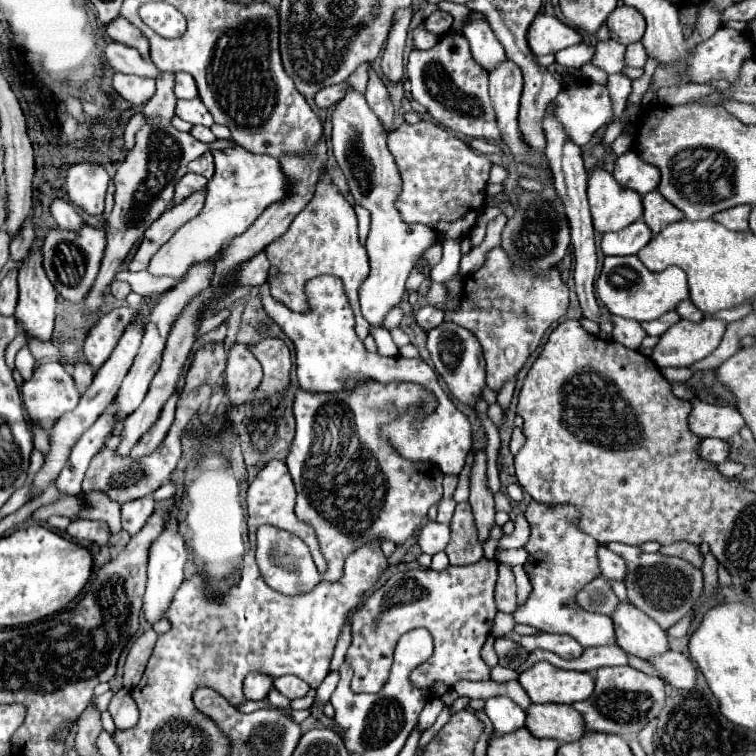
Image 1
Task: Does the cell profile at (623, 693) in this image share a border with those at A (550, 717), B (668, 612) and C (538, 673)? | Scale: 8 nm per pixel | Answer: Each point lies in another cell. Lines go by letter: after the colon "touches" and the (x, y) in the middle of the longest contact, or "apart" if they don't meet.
A: touches (580, 714)
B: apart
C: touches (590, 695)

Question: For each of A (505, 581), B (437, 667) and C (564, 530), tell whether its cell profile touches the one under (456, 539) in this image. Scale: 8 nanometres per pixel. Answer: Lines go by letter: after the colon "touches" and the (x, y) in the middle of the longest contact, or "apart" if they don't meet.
A: apart
B: touches (467, 563)
C: apart

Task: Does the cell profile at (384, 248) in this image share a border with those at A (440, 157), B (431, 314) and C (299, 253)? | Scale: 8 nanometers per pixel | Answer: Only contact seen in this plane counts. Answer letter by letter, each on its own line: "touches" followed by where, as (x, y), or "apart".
A: touches (399, 192)
B: apart
C: touches (361, 285)

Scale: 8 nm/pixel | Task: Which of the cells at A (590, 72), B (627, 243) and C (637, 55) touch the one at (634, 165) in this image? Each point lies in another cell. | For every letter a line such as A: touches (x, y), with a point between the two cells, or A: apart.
A: apart
B: apart
C: apart

